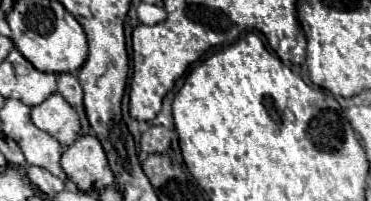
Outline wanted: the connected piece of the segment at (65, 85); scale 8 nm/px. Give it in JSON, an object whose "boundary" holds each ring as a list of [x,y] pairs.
{"boundary":[[[59,74],[57,76],[57,84],[59,84],[59,94],[73,106],[81,106],[83,104],[83,88],[79,84],[77,74]]]}

